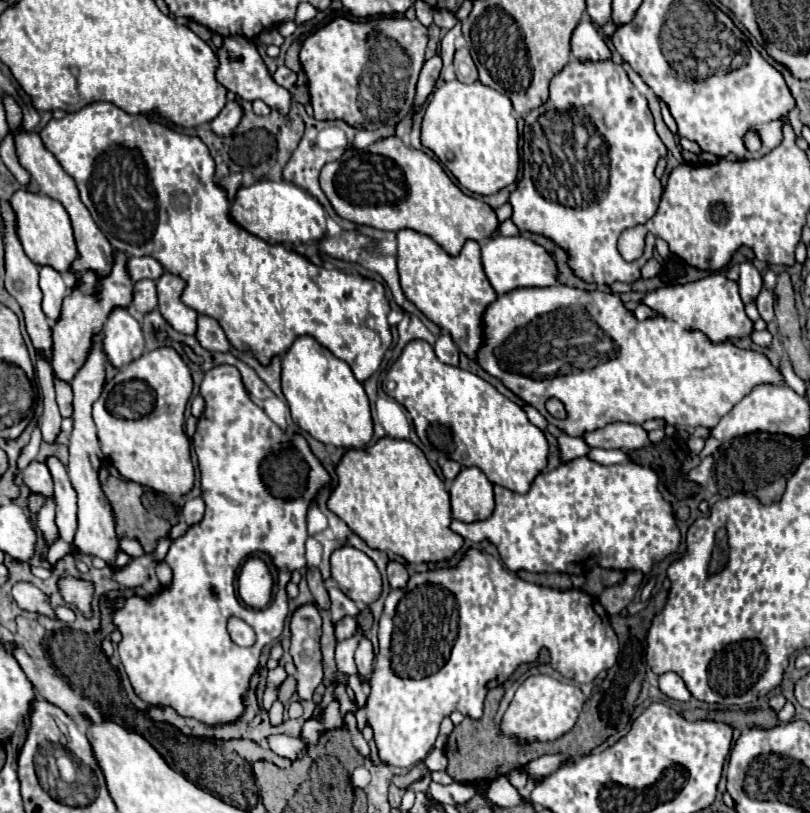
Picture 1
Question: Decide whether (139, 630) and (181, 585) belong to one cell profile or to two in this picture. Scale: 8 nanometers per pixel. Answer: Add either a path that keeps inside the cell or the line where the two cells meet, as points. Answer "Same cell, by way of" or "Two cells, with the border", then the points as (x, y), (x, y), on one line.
Same cell, by way of (167, 625), (175, 593)

